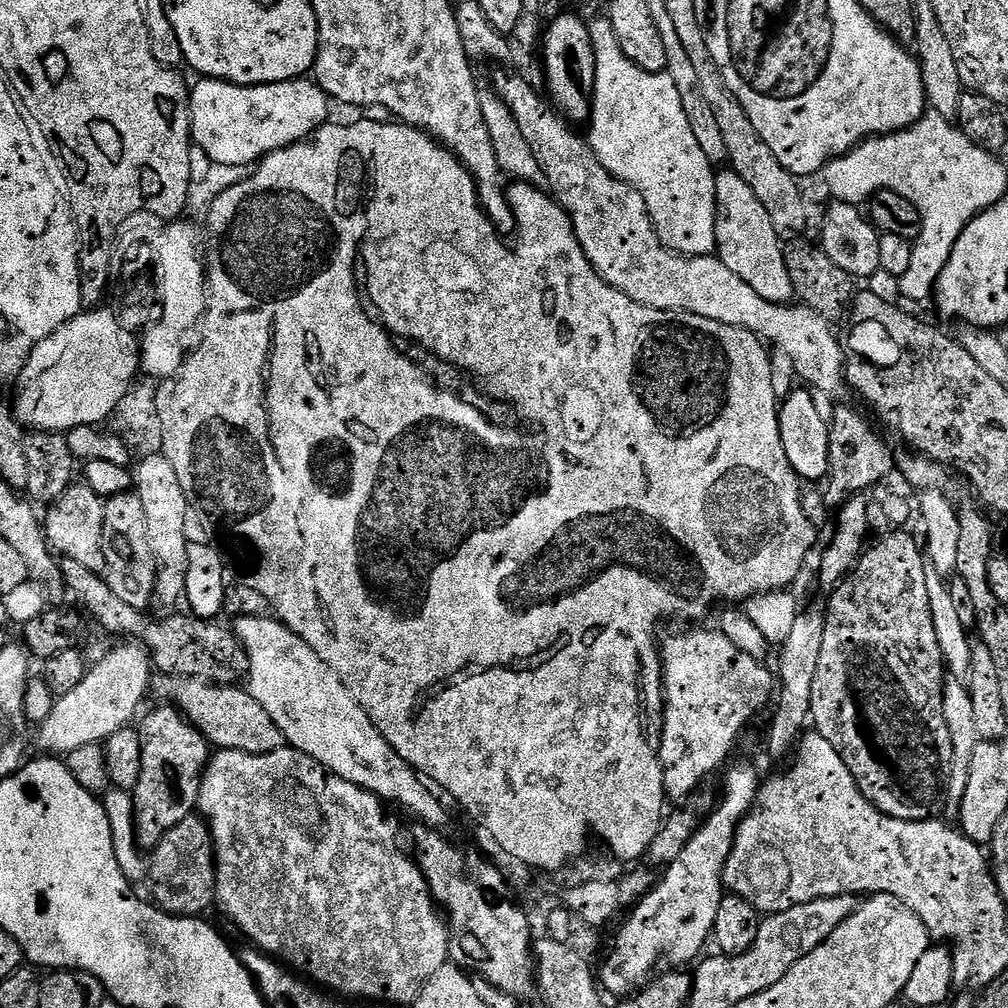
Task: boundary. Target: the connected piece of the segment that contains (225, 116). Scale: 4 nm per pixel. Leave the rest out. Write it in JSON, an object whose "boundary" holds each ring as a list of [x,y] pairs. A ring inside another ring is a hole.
{"boundary":[[[207,78],[197,81],[191,85],[186,105],[190,140],[214,163],[255,165],[258,158],[307,137],[329,119],[329,96],[308,78],[273,84],[231,84]]]}

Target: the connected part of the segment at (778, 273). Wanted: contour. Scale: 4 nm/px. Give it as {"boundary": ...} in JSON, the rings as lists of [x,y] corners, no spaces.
{"boundary":[[[731,170],[717,171],[714,176],[714,195],[716,198],[716,251],[715,255],[726,266],[726,270],[742,278],[758,298],[764,298],[766,302],[775,304],[787,304],[793,299],[794,293],[790,274],[784,265],[784,251],[782,243],[776,235],[778,230],[773,225],[763,206],[754,198],[754,192]]]}

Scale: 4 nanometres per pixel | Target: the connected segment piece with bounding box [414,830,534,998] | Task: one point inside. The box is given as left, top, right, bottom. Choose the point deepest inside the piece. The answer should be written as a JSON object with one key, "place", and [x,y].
{"place":[489,933]}

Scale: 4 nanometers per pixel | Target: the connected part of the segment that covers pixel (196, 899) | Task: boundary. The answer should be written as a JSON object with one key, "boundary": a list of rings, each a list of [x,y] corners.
{"boundary":[[[193,814],[186,817],[178,826],[174,826],[158,842],[158,846],[151,849],[150,863],[148,864],[147,879],[152,880],[152,896],[156,907],[163,908],[172,916],[190,916],[200,918],[204,911],[213,907],[216,899],[216,864],[212,855],[212,839],[208,833],[208,825],[199,815]]]}

